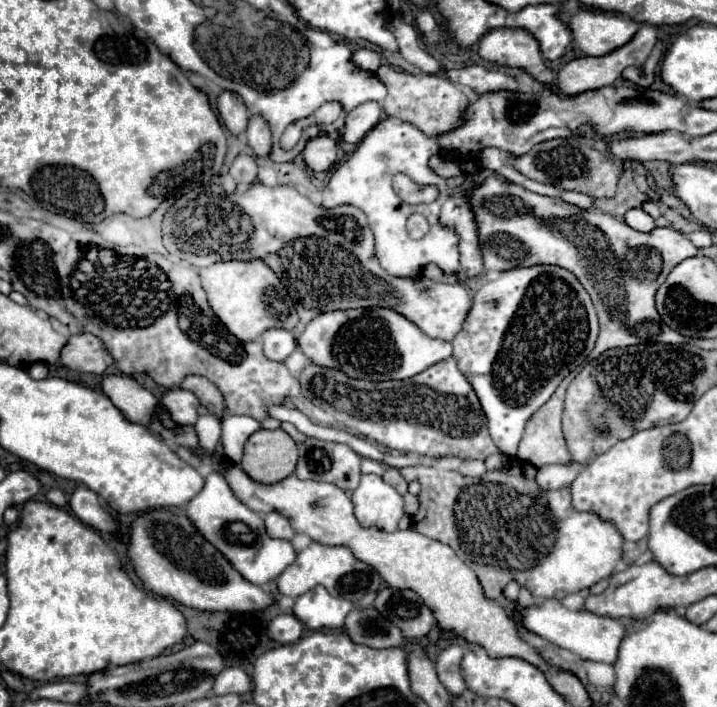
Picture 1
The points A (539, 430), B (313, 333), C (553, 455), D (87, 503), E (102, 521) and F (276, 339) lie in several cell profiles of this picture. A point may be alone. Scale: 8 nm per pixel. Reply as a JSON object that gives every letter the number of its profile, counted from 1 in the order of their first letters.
{"A":1,"B":2,"C":1,"D":3,"E":3,"F":4}

